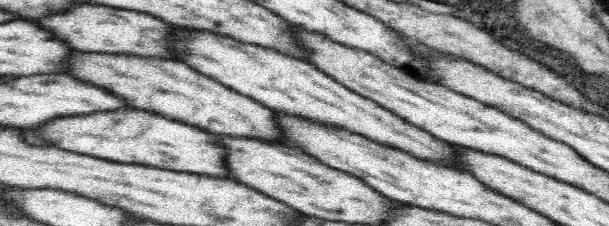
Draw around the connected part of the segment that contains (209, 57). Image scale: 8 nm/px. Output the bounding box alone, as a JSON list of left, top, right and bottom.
[174,28,470,174]

